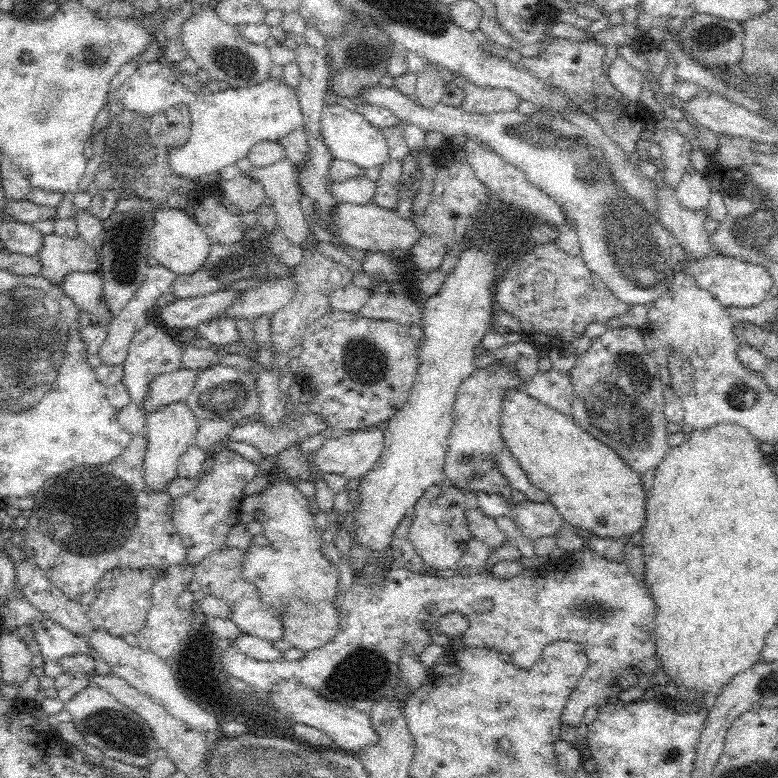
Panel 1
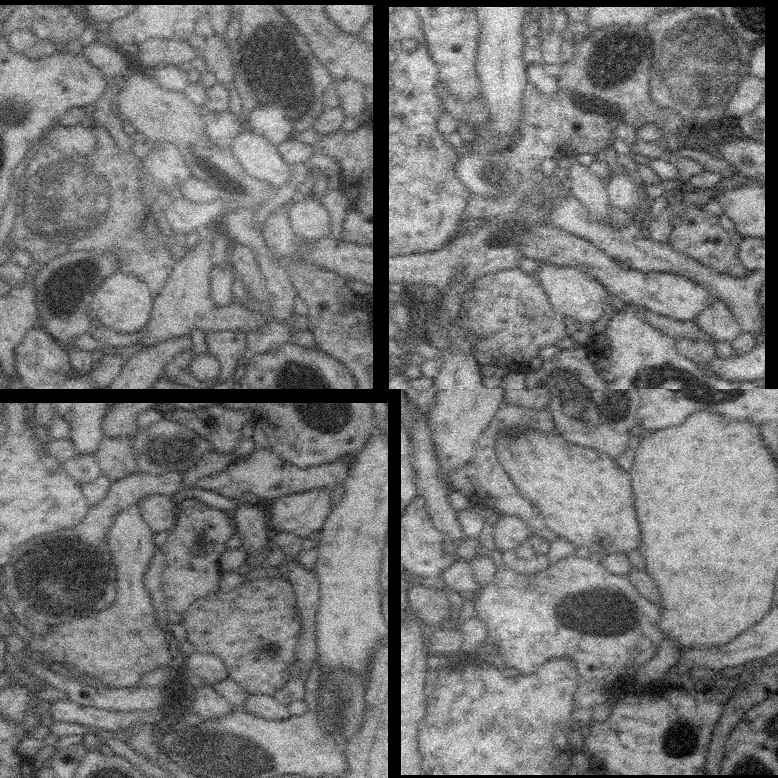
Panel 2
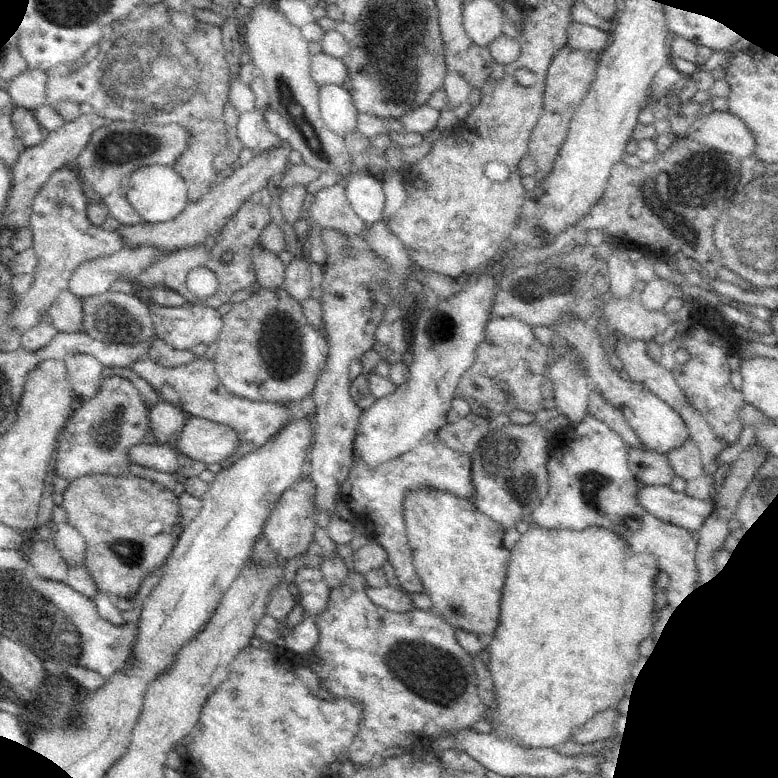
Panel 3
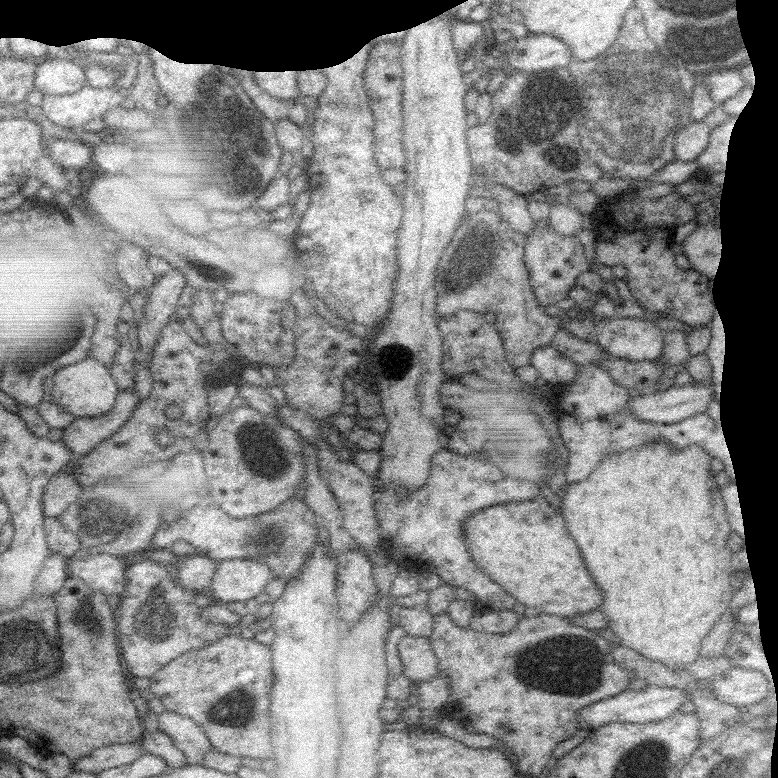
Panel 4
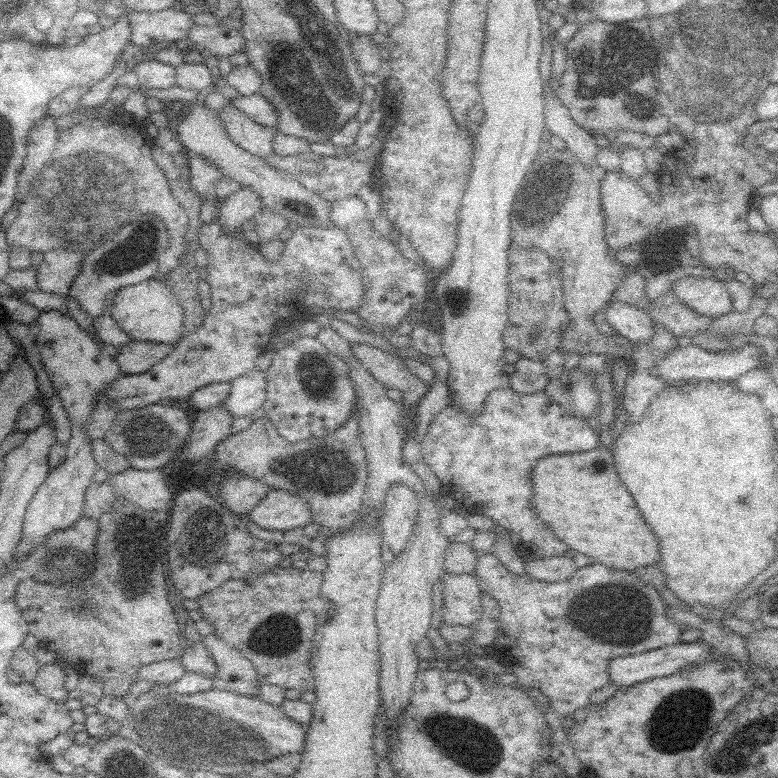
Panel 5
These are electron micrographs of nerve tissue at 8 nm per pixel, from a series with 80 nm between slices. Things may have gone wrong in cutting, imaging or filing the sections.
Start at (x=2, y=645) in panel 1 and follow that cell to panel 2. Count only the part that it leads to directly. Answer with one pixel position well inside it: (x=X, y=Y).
(x=11, y=703)

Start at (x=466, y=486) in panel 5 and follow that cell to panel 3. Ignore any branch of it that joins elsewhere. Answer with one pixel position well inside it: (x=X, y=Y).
(x=376, y=496)

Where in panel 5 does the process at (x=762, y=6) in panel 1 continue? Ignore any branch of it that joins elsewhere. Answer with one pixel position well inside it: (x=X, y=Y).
(x=614, y=4)

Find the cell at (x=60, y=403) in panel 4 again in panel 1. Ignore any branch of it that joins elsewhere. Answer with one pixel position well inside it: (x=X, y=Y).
(x=175, y=241)

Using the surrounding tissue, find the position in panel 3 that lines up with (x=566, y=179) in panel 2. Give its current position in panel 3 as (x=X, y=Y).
(x=606, y=266)

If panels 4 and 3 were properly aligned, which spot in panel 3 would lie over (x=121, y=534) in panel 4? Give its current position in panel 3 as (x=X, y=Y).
(x=118, y=344)

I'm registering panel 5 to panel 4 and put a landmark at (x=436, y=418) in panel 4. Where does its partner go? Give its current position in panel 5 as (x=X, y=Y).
(x=495, y=359)

